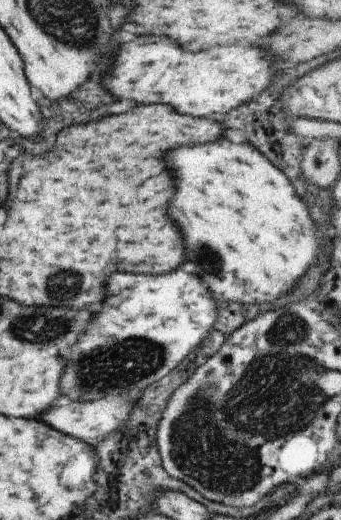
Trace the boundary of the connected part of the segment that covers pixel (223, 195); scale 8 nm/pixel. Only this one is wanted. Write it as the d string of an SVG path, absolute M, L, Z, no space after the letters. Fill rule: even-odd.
M223 138L223 140L217 140L217 142L211 142L211 144L195 144L195 146L181 146L173 152L169 152L169 164L173 168L173 174L177 170L177 194L173 196L173 204L171 204L171 214L173 214L173 220L177 220L183 236L187 232L187 258L189 262L183 265L183 268L190 273L195 274L197 278L205 281L205 284L209 284L213 294L225 301L233 300L235 302L241 302L241 304L258 304L262 305L263 302L271 303L285 294L291 292L291 288L297 284L299 276L303 276L314 263L323 259L322 246L319 244L319 234L314 232L314 222L309 208L305 206L305 202L297 196L293 184L289 182L289 176L285 176L277 166L273 166L273 163L269 162L259 150L255 150L253 146L249 144L233 144L231 140Z

